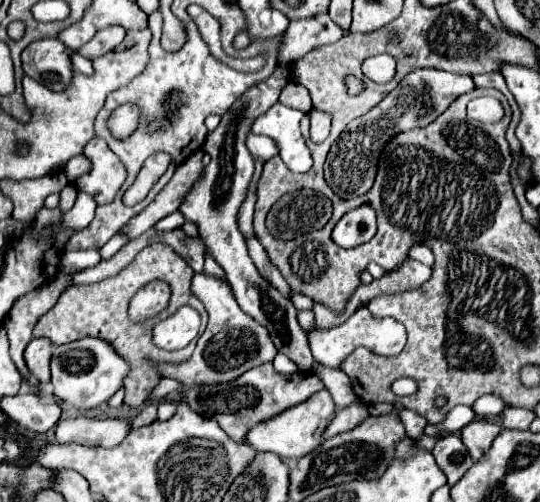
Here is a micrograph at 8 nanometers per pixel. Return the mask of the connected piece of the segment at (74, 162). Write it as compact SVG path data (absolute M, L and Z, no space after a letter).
M76 155L66 163L66 177L68 181L76 181L78 177L82 177L84 173L90 171L90 159L86 155Z

